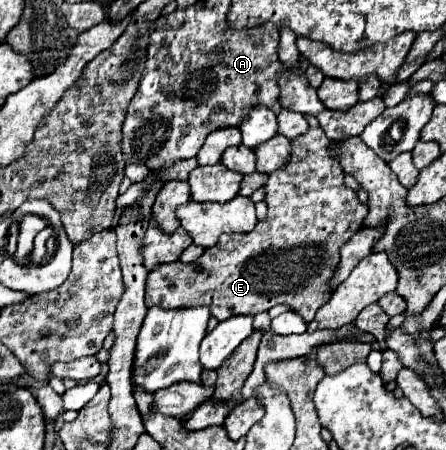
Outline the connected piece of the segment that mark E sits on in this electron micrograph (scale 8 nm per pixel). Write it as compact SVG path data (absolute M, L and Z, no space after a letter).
M310 128L306 134L296 136L292 142L290 160L284 168L274 170L264 184L268 214L248 234L222 234L218 244L208 248L198 262L164 264L148 274L146 306L178 308L178 306L206 306L214 318L228 320L230 316L268 312L276 304L286 304L290 310L300 314L304 322L312 322L320 306L324 306L334 288L330 286L334 272L340 262L340 248L364 226L368 206L358 200L358 194L344 186L344 172L332 158L324 130Z

